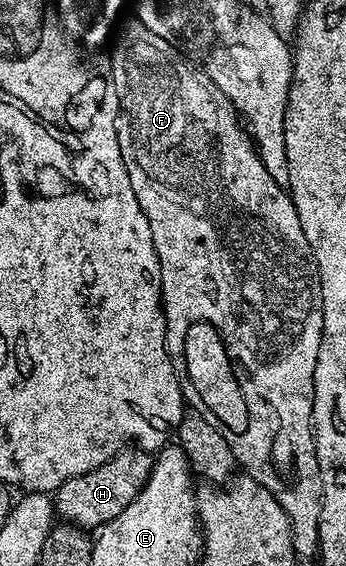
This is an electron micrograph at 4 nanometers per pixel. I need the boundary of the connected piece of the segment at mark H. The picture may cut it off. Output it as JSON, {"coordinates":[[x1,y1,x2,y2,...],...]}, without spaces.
{"coordinates":[[134,446,124,448,112,460,97,466,97,470,89,470,89,474,69,478,69,482,62,484,53,494,54,515,76,528,102,528,113,518,117,518,117,514,121,514,121,510,125,510,125,506,129,506,133,498,137,498,137,494,141,494,151,473,152,463,152,453]]}

